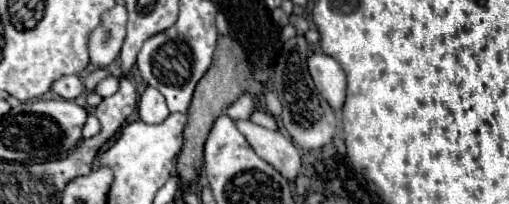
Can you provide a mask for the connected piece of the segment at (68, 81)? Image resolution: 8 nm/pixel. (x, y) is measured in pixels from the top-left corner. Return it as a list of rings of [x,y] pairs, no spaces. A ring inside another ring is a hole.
[[[62,76],[52,84],[52,92],[62,96],[64,100],[74,100],[84,94],[84,86],[78,76]]]

